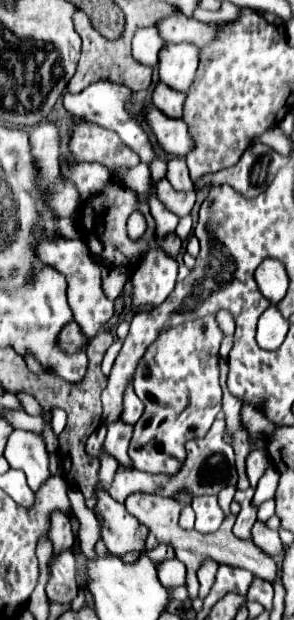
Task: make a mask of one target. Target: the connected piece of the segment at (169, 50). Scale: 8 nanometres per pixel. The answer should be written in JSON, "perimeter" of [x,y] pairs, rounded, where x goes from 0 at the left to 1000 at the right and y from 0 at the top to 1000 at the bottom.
{"perimeter":[[[565,68],[537,87],[537,119],[558,135],[633,148],[673,103],[673,77],[639,68]]]}

